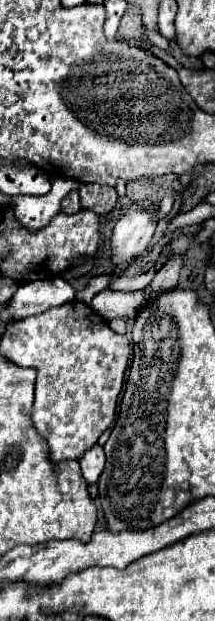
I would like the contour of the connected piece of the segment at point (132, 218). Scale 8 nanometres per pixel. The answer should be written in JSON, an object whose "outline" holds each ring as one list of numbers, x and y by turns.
{"outline":[[155,210,127,212,119,218,111,234,111,266,115,274,129,272,131,264,141,256,155,232,157,220,153,220]]}

